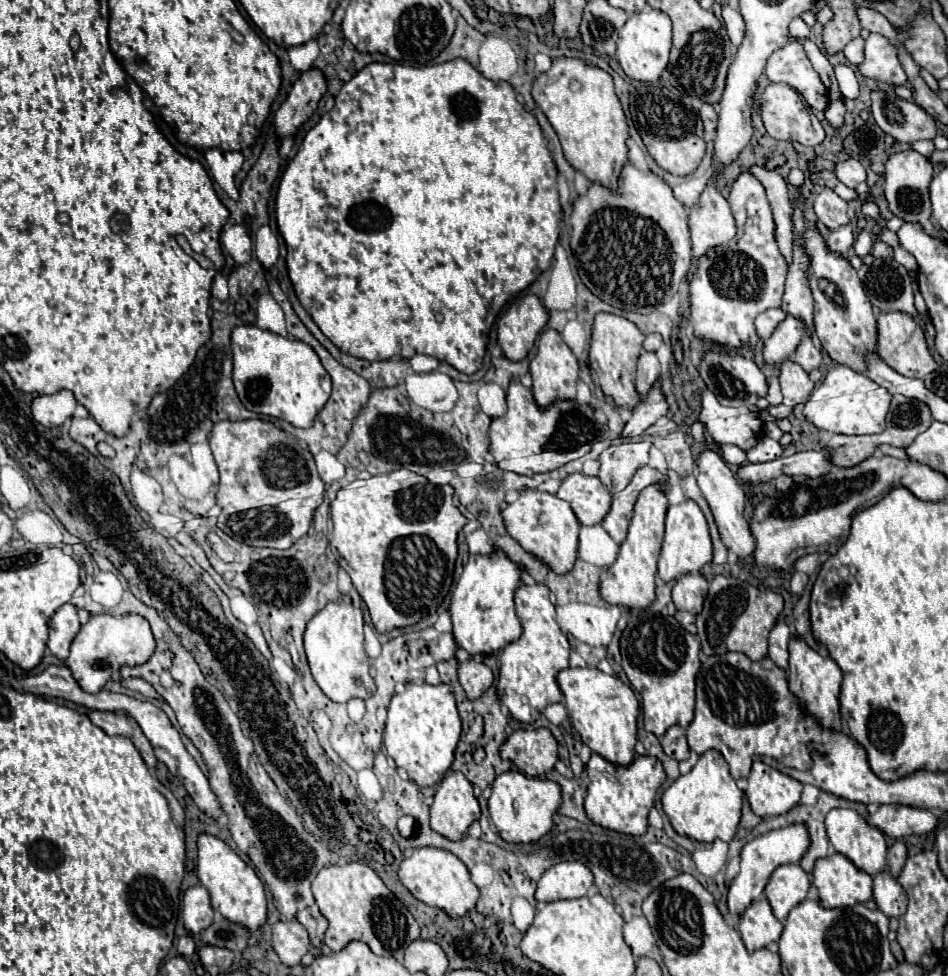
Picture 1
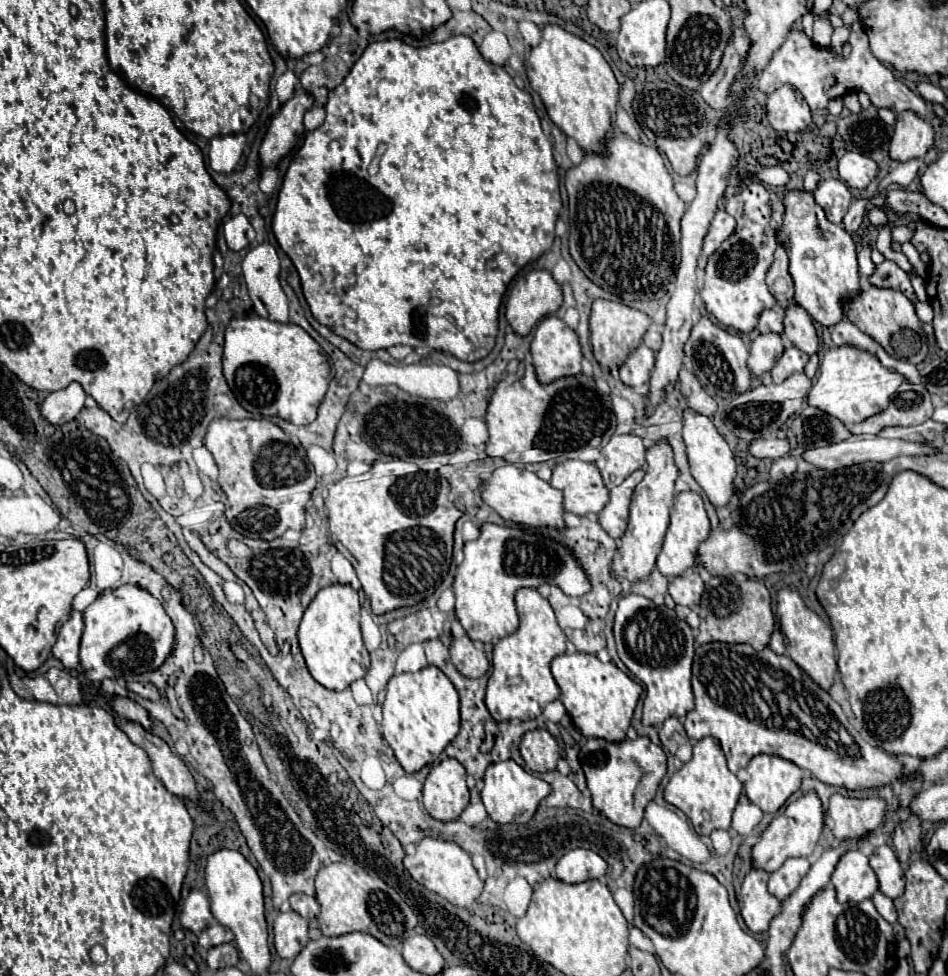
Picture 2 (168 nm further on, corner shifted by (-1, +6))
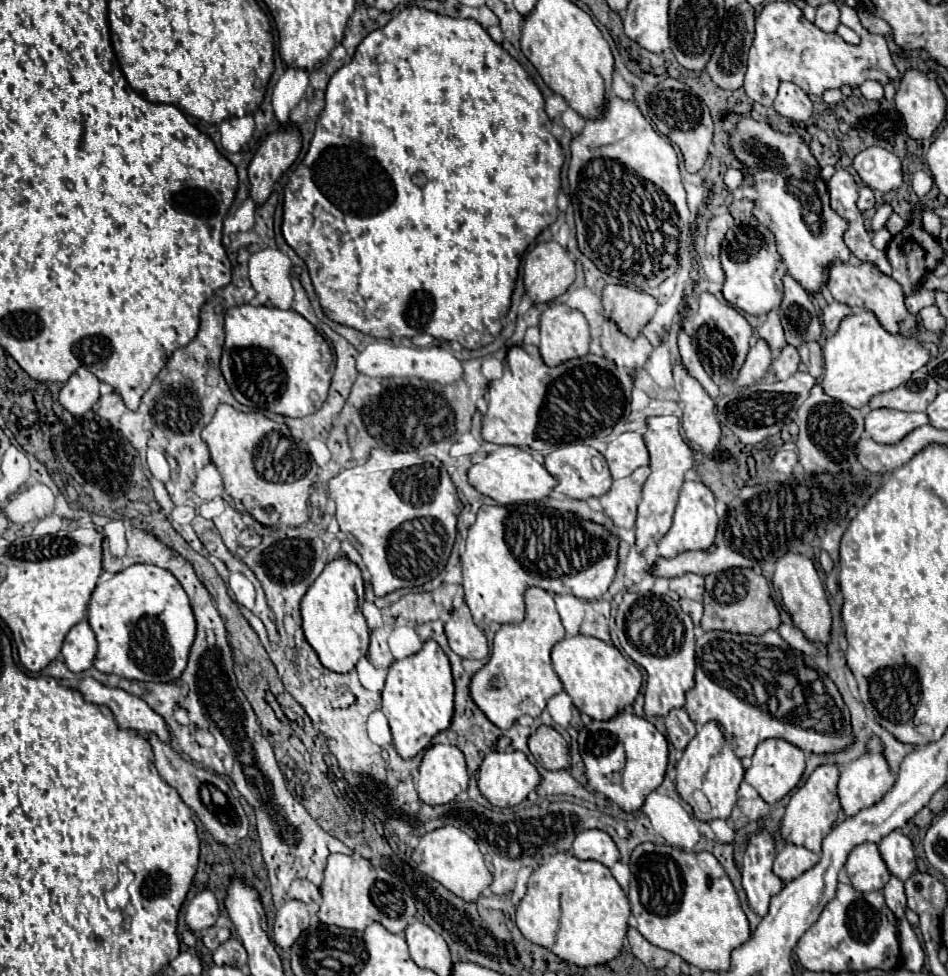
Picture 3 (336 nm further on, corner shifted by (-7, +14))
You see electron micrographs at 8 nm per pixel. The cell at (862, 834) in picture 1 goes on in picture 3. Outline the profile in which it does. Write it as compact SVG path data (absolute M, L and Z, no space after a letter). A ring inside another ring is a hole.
M875 736L869 740L865 754L857 760L853 760L851 764L847 764L841 770L841 778L839 778L839 800L841 800L841 808L847 816L857 814L859 810L873 806L875 802L879 802L895 784L895 774L891 772L885 754L883 754L883 742Z

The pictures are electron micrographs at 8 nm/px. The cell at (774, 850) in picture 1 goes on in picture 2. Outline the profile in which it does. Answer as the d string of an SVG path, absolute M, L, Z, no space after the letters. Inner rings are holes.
M809 792L799 800L791 802L783 814L773 818L773 822L761 834L761 840L753 846L751 868L765 870L767 874L771 874L791 856L809 856L821 838L821 830L823 830L823 808L817 794Z

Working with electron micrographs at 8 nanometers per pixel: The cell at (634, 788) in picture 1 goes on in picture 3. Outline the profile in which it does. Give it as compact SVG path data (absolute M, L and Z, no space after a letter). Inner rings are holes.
M629 710L611 720L593 720L579 728L579 752L585 764L585 776L591 790L605 794L625 812L637 812L645 798L663 782L667 768L667 740L645 718Z

